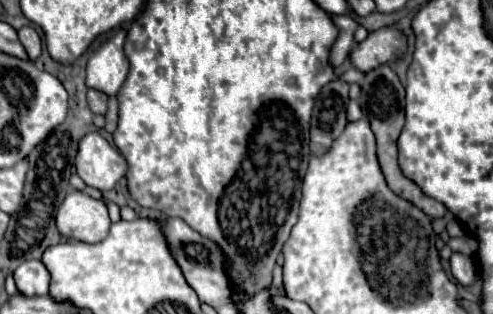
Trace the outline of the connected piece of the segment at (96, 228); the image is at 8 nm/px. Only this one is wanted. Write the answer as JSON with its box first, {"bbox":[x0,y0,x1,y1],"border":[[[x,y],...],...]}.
{"bbox":[56,191,110,243],"border":[[[70,191],[56,215],[58,233],[82,243],[100,243],[110,229],[108,209],[82,191]]]}

